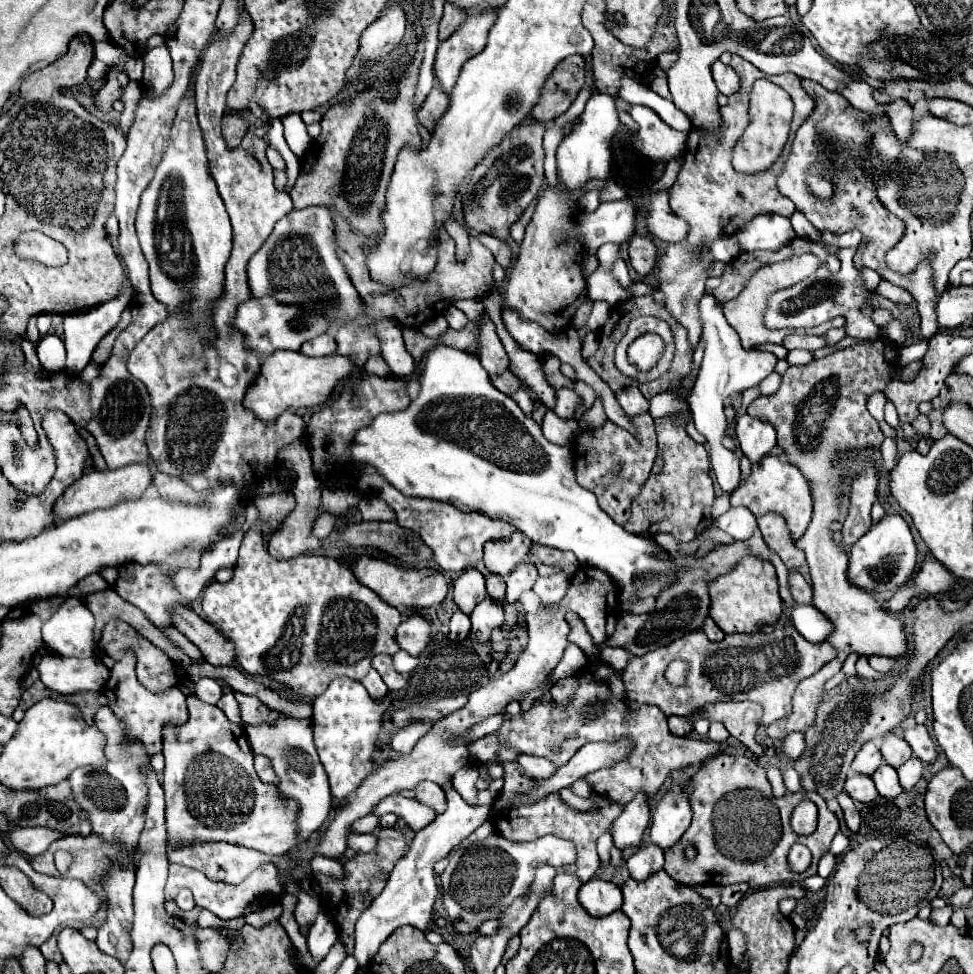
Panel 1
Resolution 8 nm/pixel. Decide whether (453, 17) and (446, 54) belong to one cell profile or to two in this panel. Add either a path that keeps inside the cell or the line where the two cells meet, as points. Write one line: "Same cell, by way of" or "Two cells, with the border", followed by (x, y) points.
Two cells, with the border (440, 41), (444, 41), (445, 39), (447, 39), (447, 37), (450, 37), (465, 22), (465, 19), (467, 19), (467, 17), (469, 16), (468, 10)

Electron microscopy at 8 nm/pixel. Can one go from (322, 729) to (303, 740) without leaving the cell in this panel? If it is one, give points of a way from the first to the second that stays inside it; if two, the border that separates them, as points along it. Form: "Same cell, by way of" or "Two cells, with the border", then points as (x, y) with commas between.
Two cells, with the border (312, 720), (314, 744), (319, 759), (321, 760), (322, 768), (325, 768), (326, 776), (328, 776), (330, 792), (332, 793), (334, 799)

